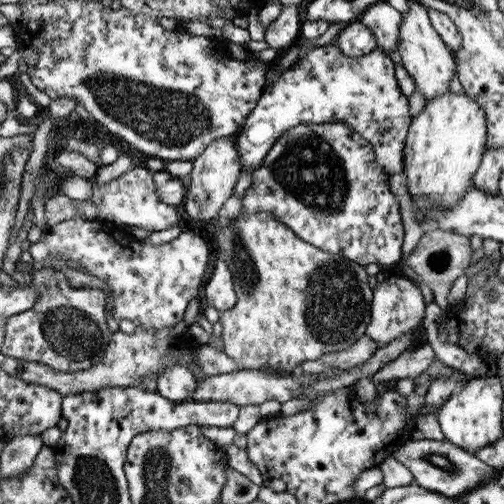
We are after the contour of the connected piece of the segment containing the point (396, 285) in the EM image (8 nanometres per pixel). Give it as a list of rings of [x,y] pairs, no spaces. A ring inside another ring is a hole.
[[[389,272],[373,290],[370,322],[366,327],[366,335],[370,336],[374,342],[378,342],[378,347],[382,348],[398,340],[402,334],[414,332],[419,325],[422,325],[427,304],[422,297],[420,287],[414,283],[414,280]]]

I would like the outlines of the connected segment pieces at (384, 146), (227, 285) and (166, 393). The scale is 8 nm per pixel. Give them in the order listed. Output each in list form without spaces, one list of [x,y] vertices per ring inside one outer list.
[[[336,42],[314,46],[306,55],[282,72],[276,82],[268,84],[257,105],[250,111],[241,130],[236,134],[236,143],[238,143],[236,151],[240,153],[242,169],[252,167],[252,170],[256,170],[278,137],[290,128],[304,124],[340,123],[360,133],[373,146],[376,162],[388,175],[403,175],[405,140],[412,116],[408,105],[409,98],[399,90],[400,86],[395,78],[395,65],[387,53],[380,48],[372,49],[372,52],[361,57],[350,57],[340,52]]]
[[[222,257],[212,267],[212,276],[203,289],[204,296],[219,311],[230,310],[236,306],[236,291],[234,291],[232,273]]]
[[[170,365],[162,371],[158,379],[158,390],[164,398],[175,403],[192,400],[192,393],[196,391],[194,373],[186,365]]]

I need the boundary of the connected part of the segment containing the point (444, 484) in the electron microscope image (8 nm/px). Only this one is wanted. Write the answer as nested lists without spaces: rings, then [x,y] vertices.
[[[409,441],[399,448],[393,458],[410,470],[417,486],[453,499],[471,492],[486,479],[499,473],[487,463],[481,462],[473,453],[469,453],[448,441]]]

